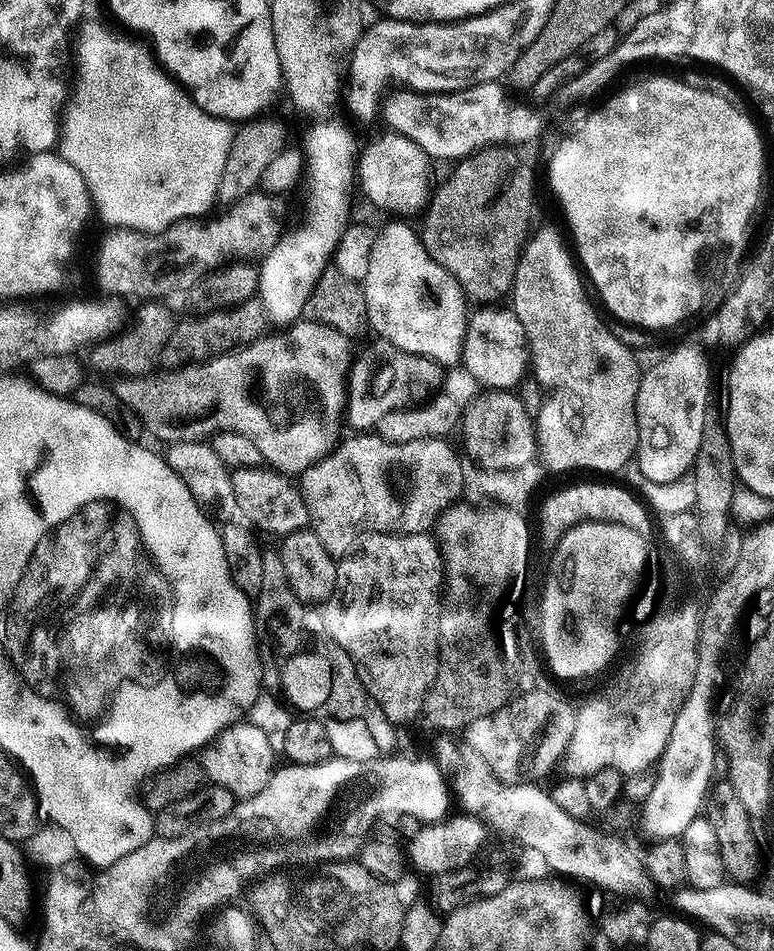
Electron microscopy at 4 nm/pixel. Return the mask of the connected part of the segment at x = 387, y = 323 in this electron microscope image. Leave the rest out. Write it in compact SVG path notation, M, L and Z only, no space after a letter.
M388 224L385 228L377 227L374 232L374 240L371 243L371 251L369 256L369 272L366 283L362 288L362 311L364 314L364 324L371 330L373 337L377 341L381 340L382 343L388 347L392 352L405 352L406 354L418 354L422 358L436 358L438 360L451 361L456 354L456 337L458 335L457 325L452 325L452 296L454 297L454 289L450 282L450 274L446 274L446 270L438 264L430 256L429 251L423 245L421 237L416 235L407 228L396 224Z

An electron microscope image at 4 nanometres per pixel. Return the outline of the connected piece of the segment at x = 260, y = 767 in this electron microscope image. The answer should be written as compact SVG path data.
M241 718L222 726L217 732L208 736L199 745L198 759L208 784L228 788L232 796L245 798L258 794L273 780L278 754L261 727L257 727L257 724L248 718Z

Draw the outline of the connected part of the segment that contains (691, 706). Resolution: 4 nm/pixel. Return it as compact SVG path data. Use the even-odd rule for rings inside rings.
M700 688L689 690L687 708L681 709L679 721L675 723L675 731L671 734L669 745L666 746L653 779L651 807L643 822L644 834L660 840L683 837L705 807L705 800L715 777L716 756L718 760L718 743L709 719L704 716L708 697Z

